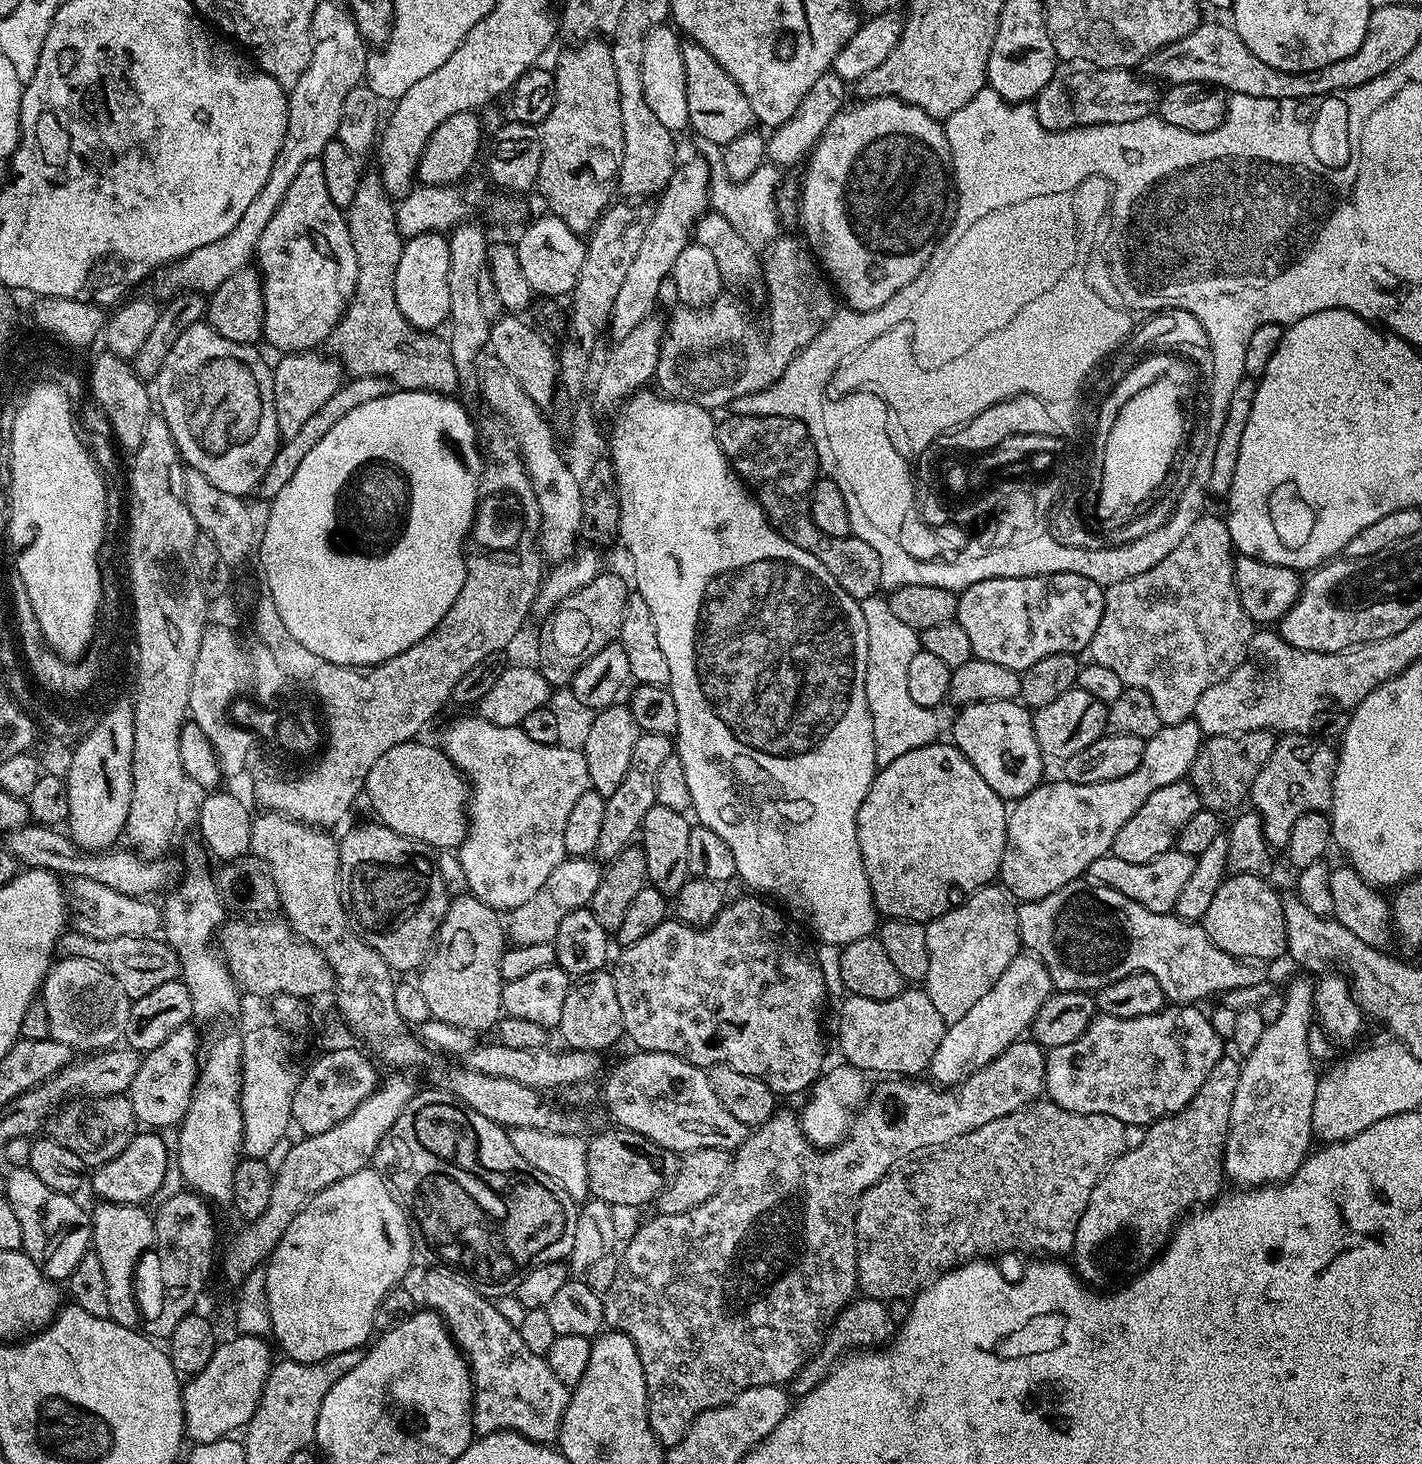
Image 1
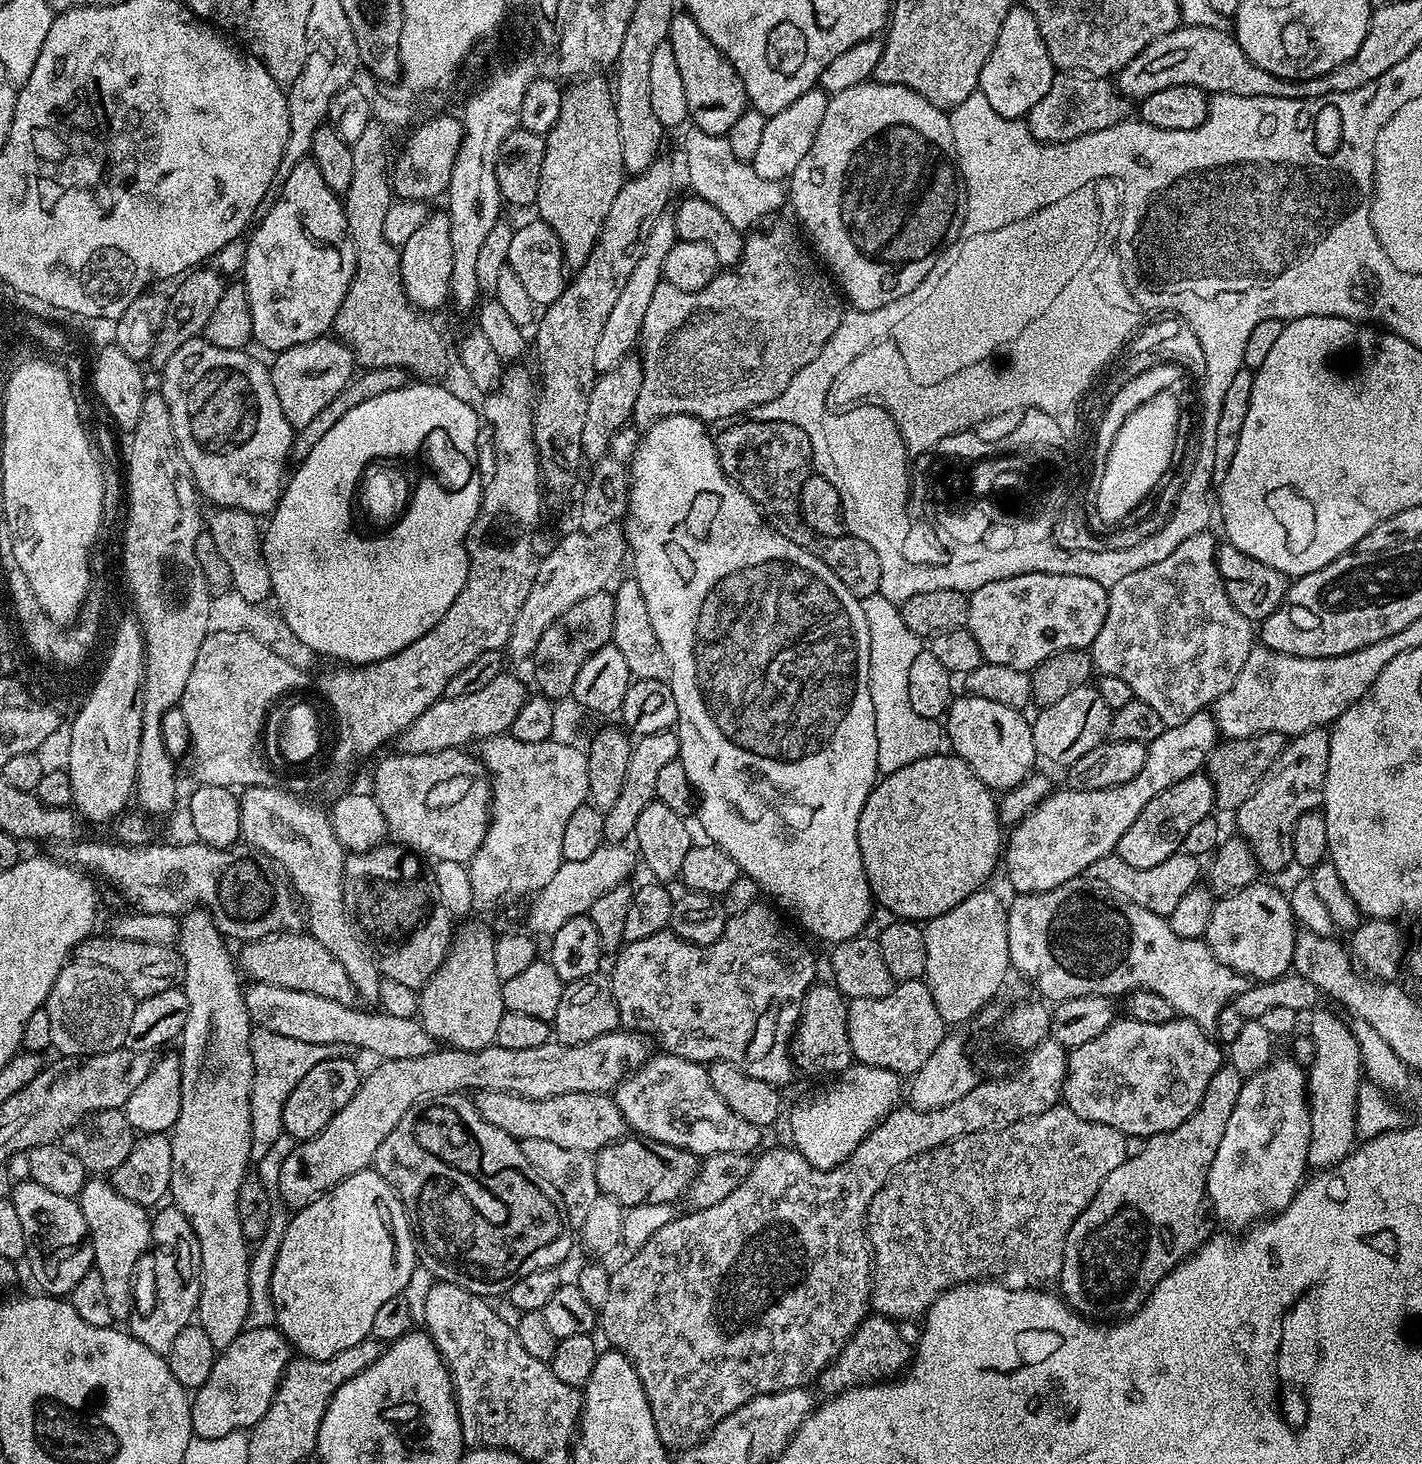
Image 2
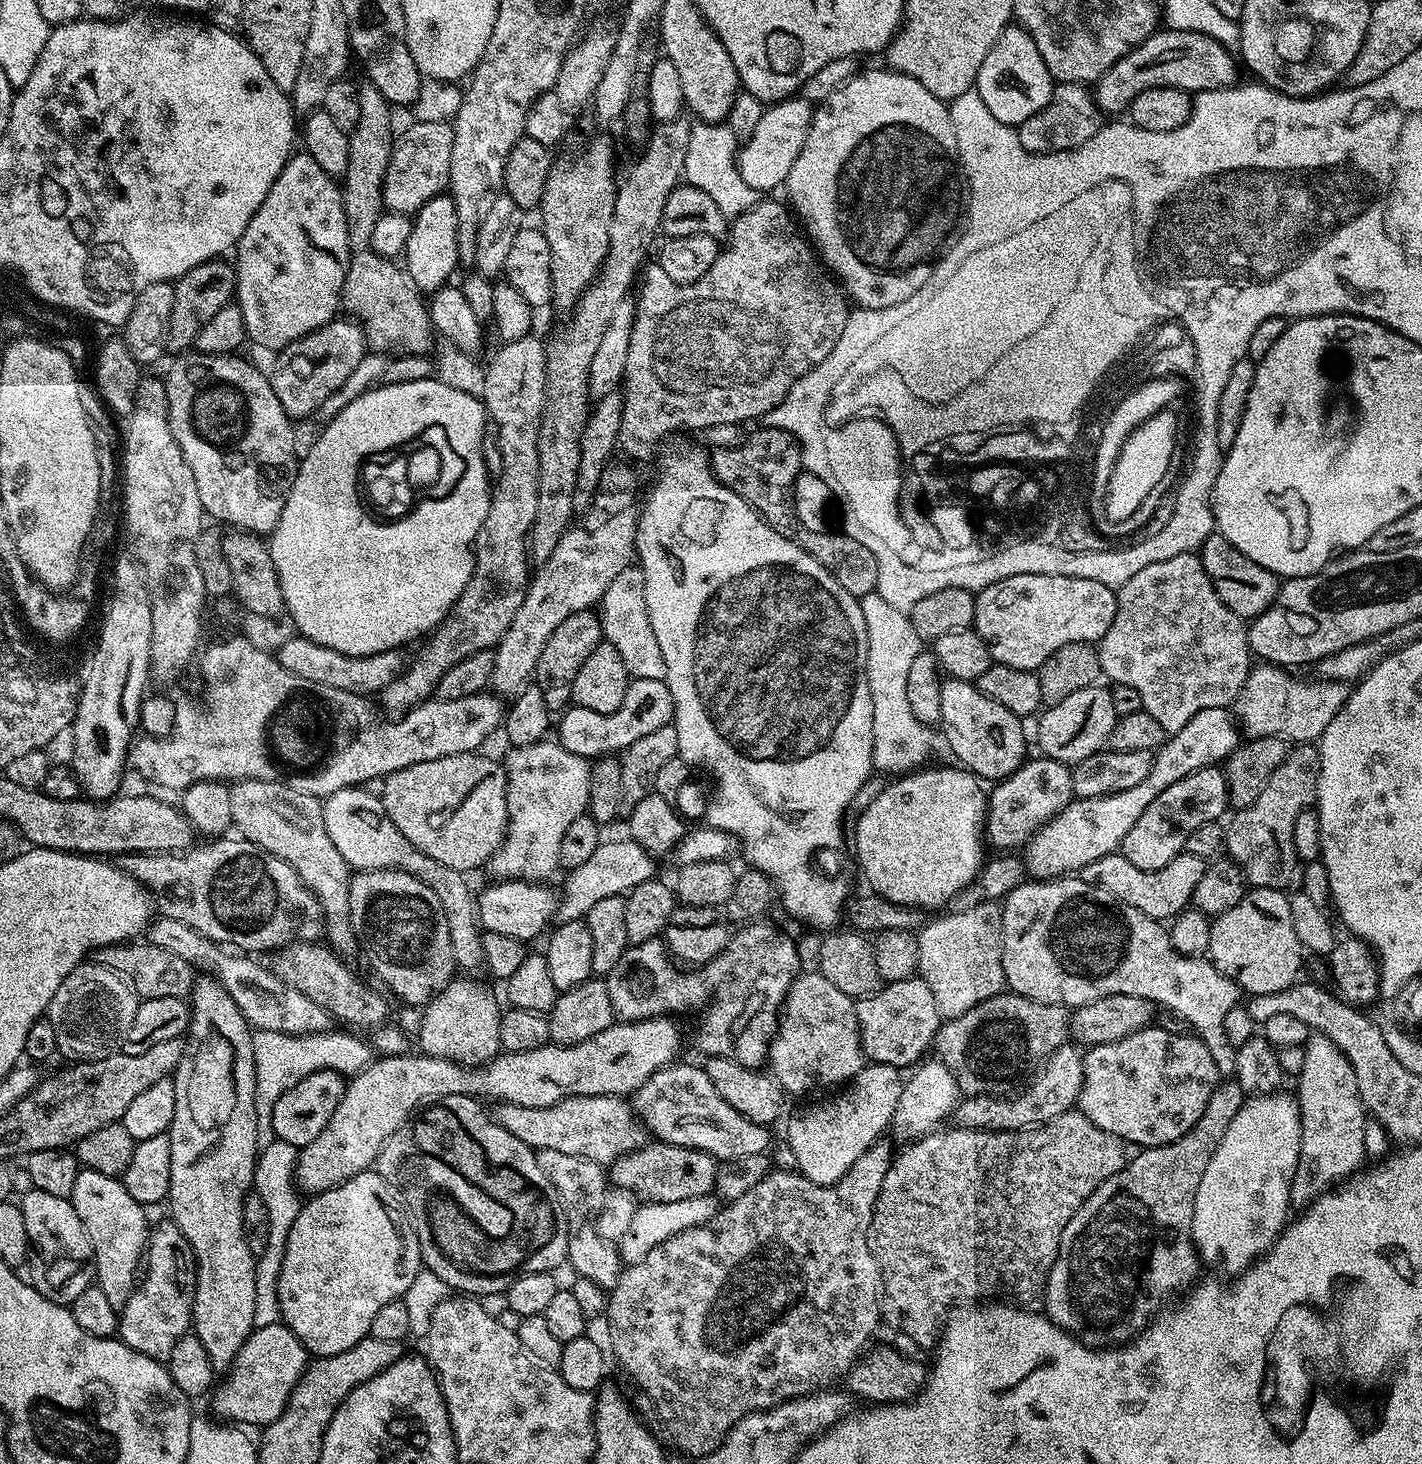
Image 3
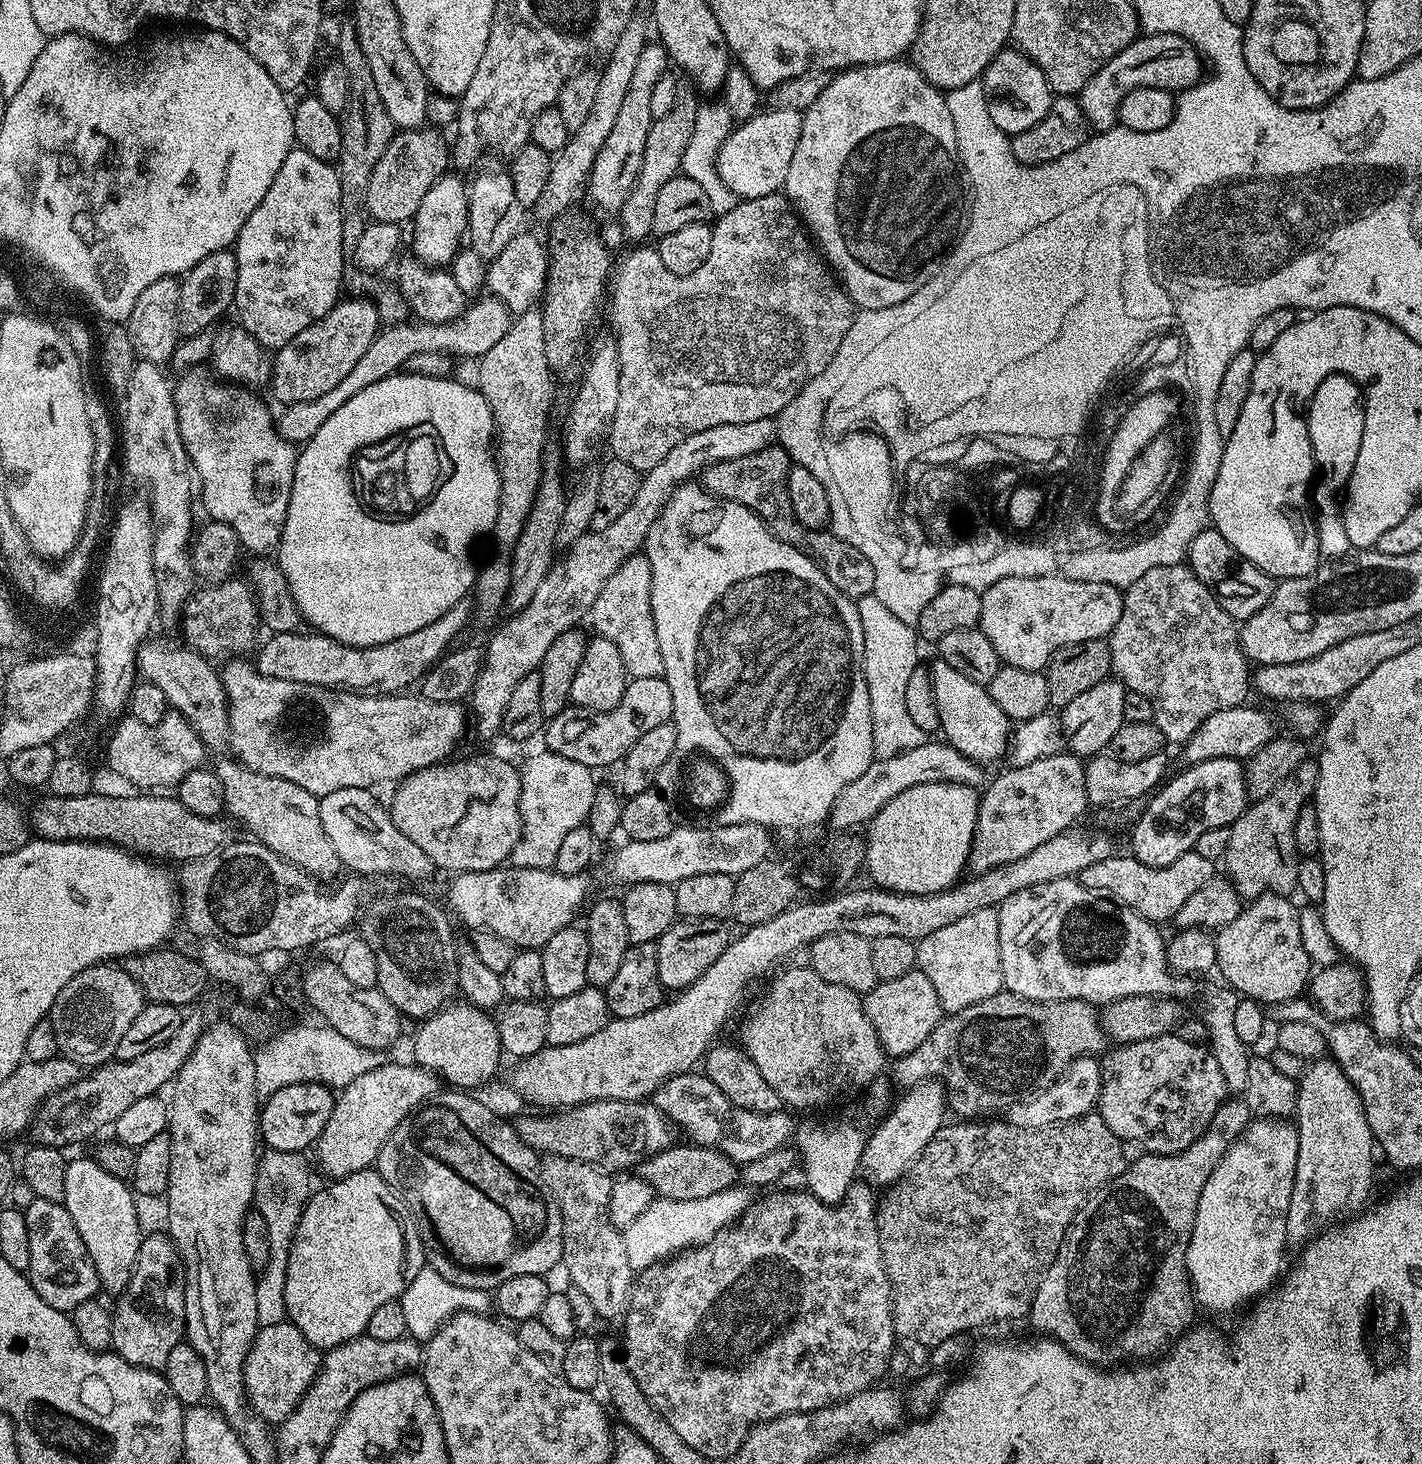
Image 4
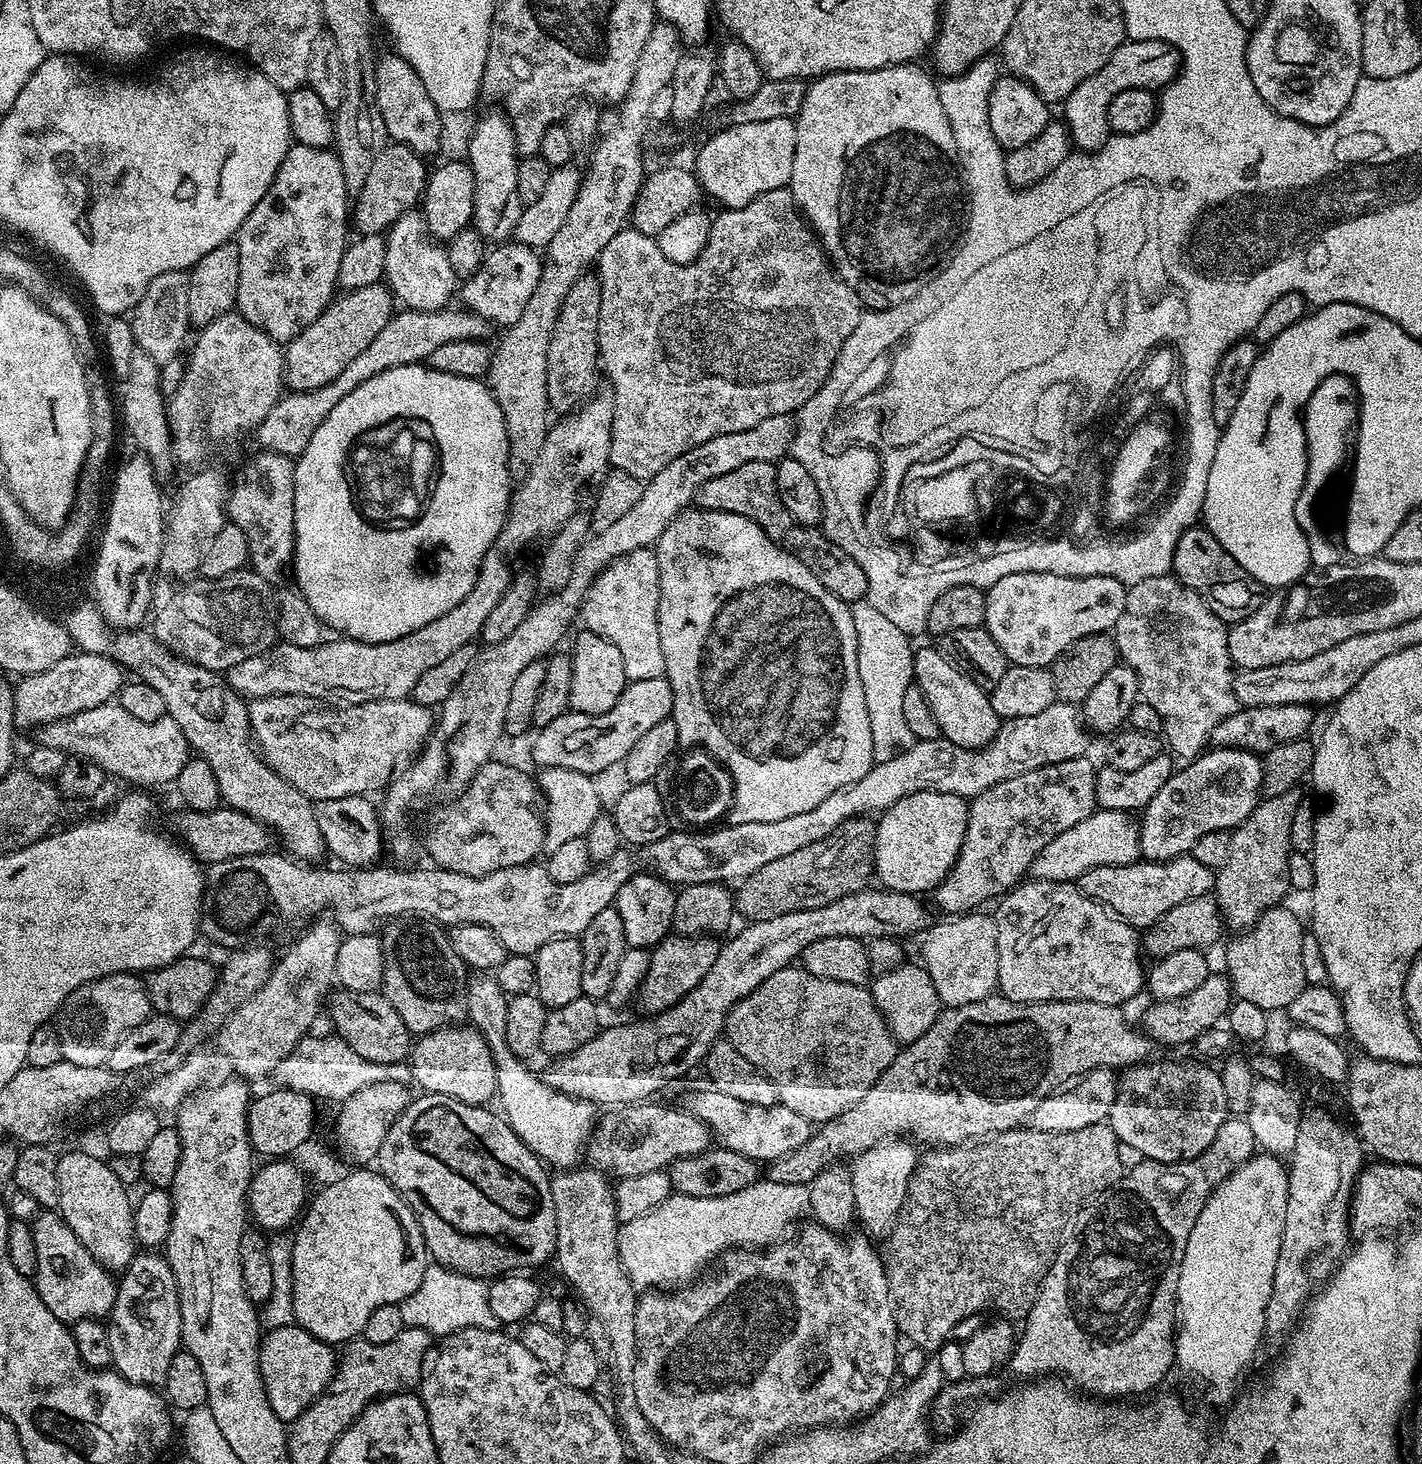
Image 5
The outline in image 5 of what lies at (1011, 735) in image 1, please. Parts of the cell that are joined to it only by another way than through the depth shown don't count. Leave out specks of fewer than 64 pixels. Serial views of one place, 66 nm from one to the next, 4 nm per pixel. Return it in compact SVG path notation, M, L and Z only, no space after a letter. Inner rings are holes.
M939 647L915 649L914 683L922 690L934 718L938 718L940 735L963 748L984 748L996 736L1002 723L996 715L989 693L979 688L965 672L960 671Z

